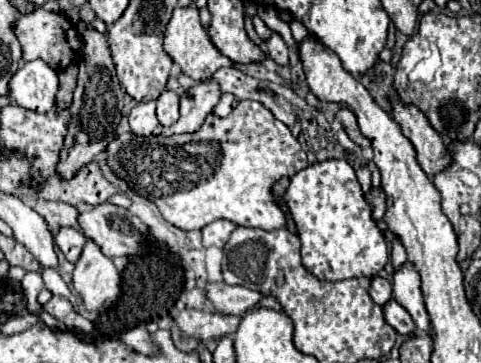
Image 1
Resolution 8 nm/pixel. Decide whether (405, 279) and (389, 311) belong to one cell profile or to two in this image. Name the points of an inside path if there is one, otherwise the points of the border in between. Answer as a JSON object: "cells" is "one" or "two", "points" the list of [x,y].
{"cells":"two","points":[[393,299],[396,300],[396,302],[398,302],[400,306],[403,306],[410,313],[412,320],[415,322],[417,332]]}

